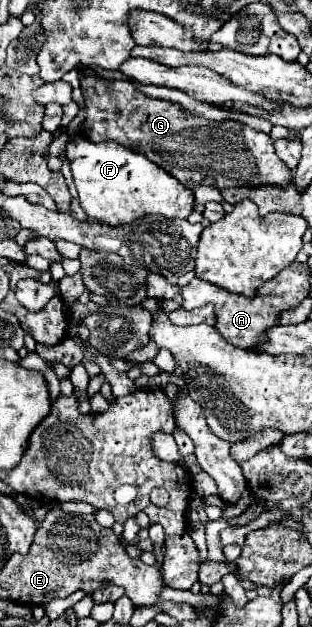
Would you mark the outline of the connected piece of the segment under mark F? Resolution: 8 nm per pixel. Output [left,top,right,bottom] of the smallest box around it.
[66,138,194,226]

